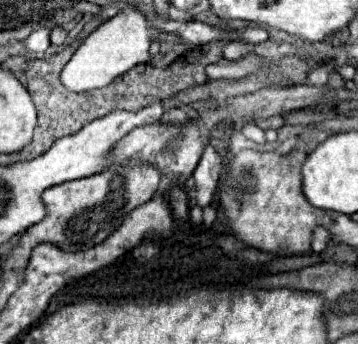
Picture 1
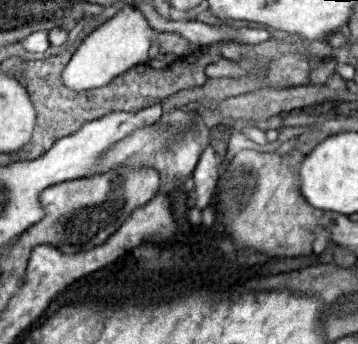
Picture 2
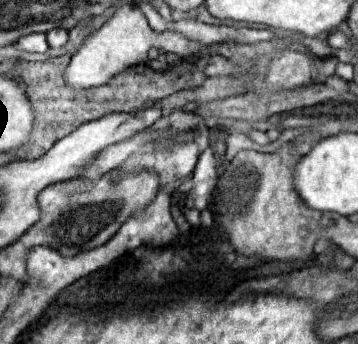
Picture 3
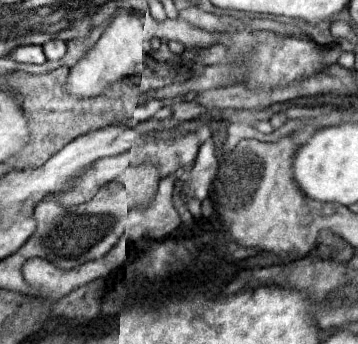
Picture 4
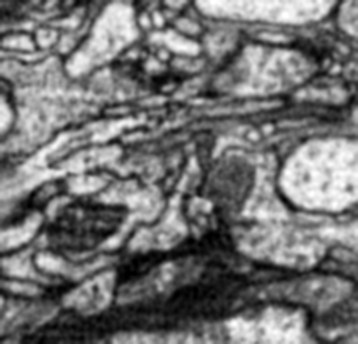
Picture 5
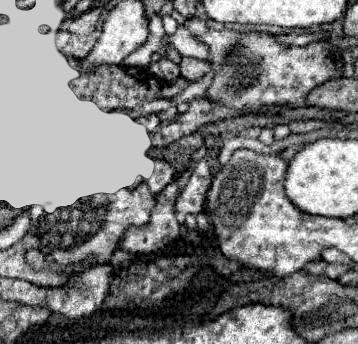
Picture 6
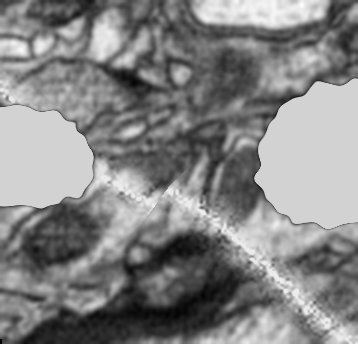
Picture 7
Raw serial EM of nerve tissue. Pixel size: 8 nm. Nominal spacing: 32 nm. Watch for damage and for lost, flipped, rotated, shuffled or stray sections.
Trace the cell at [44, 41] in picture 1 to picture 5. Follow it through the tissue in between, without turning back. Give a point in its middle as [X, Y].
[23, 42]

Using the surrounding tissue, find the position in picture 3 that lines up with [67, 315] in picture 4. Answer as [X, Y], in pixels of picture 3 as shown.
[69, 304]

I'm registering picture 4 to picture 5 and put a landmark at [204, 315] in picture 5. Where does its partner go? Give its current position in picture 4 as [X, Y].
[196, 302]

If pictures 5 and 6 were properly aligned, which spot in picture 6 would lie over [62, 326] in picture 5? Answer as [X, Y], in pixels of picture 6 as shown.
[52, 324]

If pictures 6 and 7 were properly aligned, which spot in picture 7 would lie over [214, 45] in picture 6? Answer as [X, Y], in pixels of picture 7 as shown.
[201, 49]

